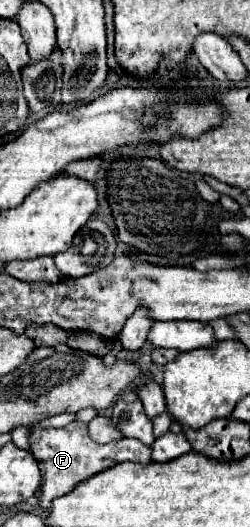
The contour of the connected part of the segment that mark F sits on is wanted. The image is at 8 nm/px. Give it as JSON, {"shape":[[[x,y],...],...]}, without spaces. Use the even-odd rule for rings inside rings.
{"shape":[[[74,421],[62,429],[32,425],[28,441],[30,441],[30,453],[38,461],[38,467],[42,473],[40,507],[46,511],[50,509],[50,503],[56,497],[70,493],[78,483],[94,477],[100,471],[106,471],[124,461],[136,461],[136,463],[152,461],[152,457],[150,457],[152,449],[144,443],[138,443],[138,439],[120,439],[120,441],[112,441],[106,445],[94,443],[88,435],[88,425],[80,423],[80,421]]]}

